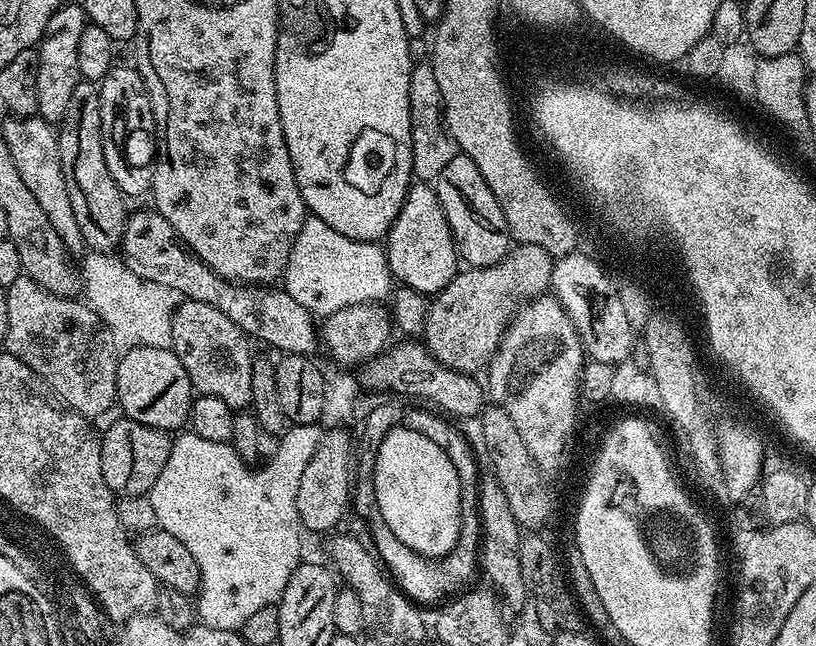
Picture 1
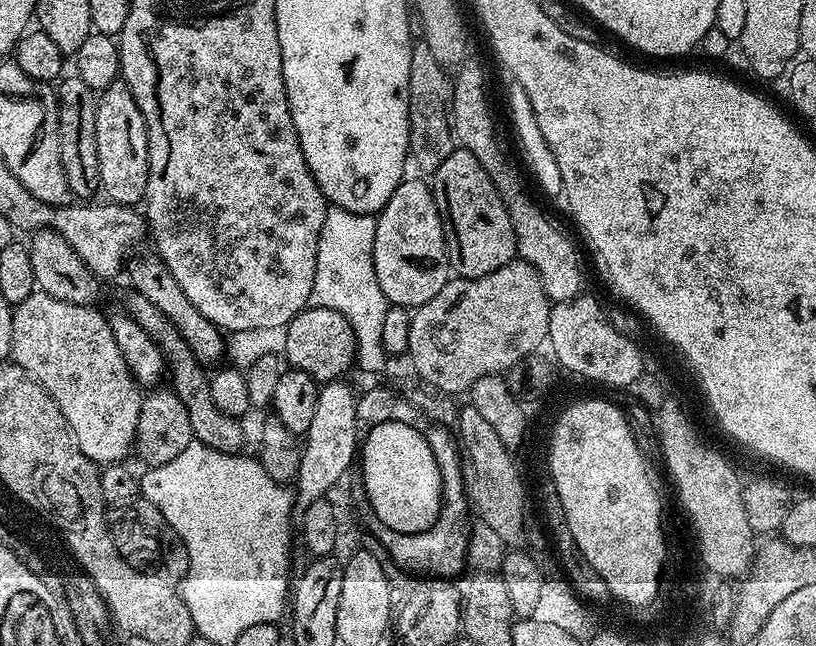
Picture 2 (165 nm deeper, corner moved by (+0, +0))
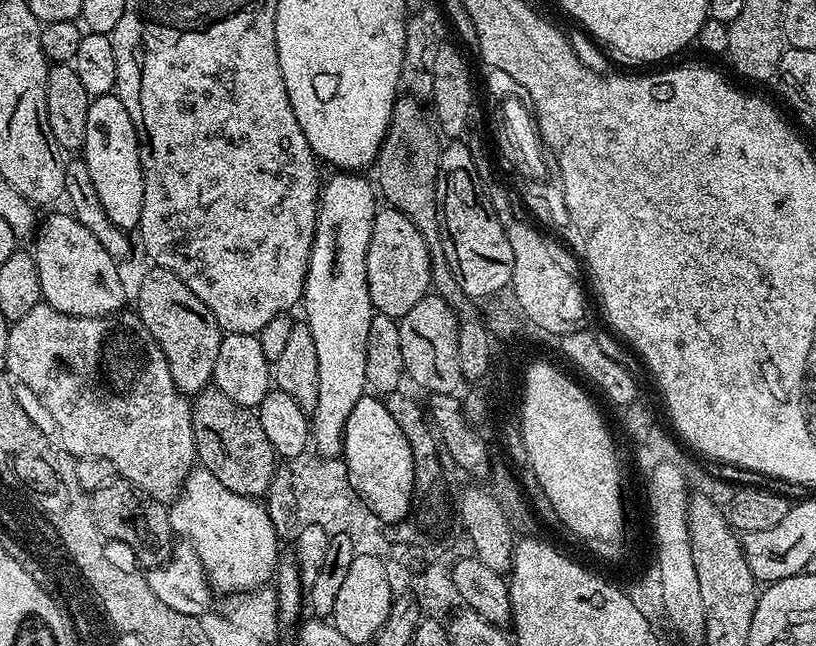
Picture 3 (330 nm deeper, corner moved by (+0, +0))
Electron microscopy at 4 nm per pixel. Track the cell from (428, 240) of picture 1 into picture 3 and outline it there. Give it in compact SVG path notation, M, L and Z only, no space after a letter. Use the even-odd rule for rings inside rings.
M391 206L381 207L372 222L370 246L366 254L366 278L372 307L381 316L401 318L408 310L413 309L423 296L427 296L432 288L432 260L428 256L428 243L422 238L422 234L418 234L418 226L414 226L410 218L406 218L406 214Z

